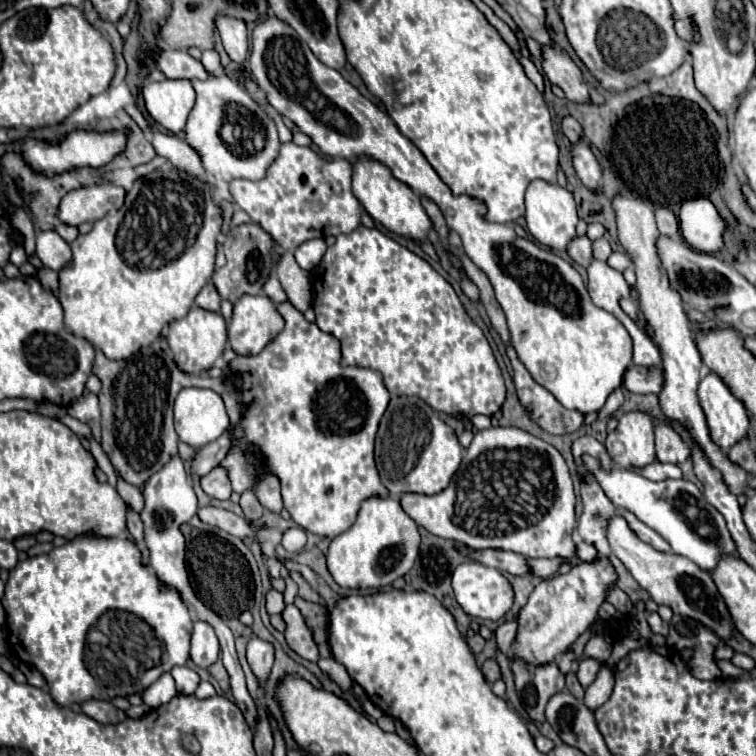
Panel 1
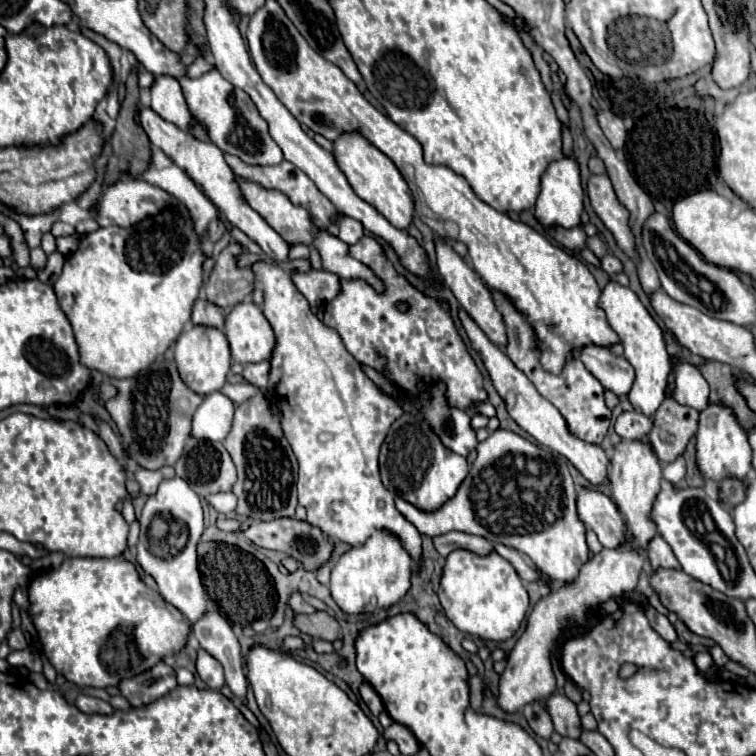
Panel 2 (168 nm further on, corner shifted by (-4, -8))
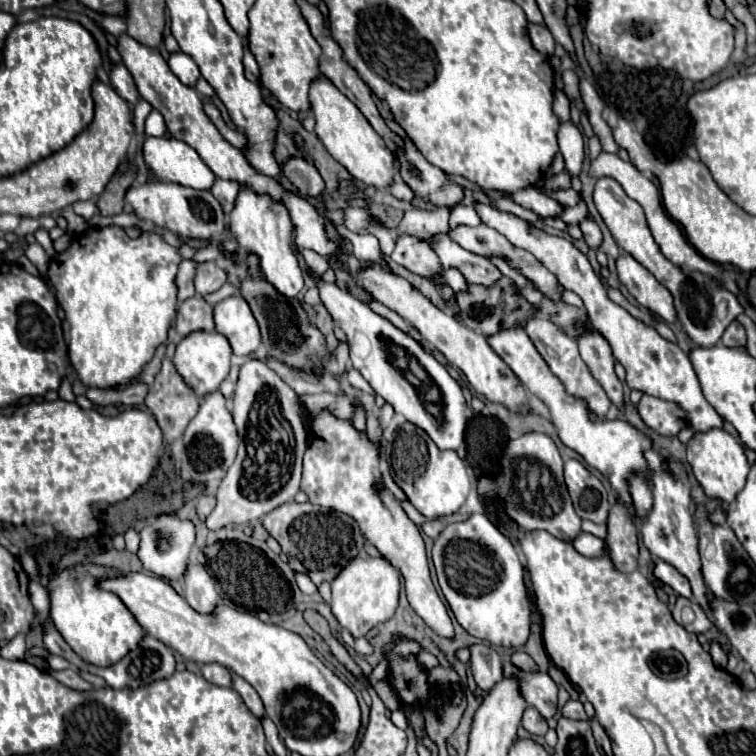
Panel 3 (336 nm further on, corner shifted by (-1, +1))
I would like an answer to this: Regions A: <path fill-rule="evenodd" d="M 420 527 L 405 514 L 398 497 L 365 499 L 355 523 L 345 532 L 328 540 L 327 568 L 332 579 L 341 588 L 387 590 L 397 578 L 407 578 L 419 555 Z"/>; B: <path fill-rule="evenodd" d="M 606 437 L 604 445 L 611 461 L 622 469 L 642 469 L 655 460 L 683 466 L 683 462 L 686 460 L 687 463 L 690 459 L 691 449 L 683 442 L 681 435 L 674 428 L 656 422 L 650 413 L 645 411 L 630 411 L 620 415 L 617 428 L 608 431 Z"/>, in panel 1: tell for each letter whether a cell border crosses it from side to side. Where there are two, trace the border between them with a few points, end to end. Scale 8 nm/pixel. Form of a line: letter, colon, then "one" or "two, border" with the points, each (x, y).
A: one
B: two, border (656, 422), (653, 428), (656, 459)

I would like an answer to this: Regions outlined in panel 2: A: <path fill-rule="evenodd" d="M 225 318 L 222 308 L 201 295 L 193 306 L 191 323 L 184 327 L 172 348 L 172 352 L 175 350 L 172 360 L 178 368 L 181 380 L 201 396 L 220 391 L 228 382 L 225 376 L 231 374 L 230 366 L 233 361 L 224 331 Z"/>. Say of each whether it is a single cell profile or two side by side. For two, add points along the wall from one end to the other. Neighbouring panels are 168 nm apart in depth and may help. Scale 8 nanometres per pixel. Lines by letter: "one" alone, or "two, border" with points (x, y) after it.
A: two, border (191, 322), (211, 325), (223, 331)

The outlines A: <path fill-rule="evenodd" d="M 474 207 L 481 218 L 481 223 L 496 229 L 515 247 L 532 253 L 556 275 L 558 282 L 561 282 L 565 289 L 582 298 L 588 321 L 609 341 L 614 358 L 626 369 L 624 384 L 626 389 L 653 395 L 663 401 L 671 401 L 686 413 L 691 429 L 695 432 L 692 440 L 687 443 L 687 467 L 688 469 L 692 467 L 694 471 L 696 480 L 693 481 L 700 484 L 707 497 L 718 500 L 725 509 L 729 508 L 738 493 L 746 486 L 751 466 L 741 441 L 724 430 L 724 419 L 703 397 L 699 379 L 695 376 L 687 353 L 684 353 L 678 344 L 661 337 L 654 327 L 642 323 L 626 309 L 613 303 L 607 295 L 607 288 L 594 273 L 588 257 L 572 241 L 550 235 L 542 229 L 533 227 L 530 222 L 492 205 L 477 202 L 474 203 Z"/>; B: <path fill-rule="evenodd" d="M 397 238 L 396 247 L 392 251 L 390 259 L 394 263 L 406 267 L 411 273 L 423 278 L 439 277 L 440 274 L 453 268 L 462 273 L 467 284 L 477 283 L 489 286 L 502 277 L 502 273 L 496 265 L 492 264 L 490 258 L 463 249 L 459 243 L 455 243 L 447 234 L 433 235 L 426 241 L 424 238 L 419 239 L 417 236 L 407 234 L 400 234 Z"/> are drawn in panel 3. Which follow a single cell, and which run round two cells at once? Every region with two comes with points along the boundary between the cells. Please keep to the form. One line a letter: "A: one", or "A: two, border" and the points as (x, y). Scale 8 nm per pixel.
A: two, border (723, 430), (714, 427), (708, 431), (695, 433)
B: two, border (419, 239), (434, 253), (438, 261), (440, 273)

